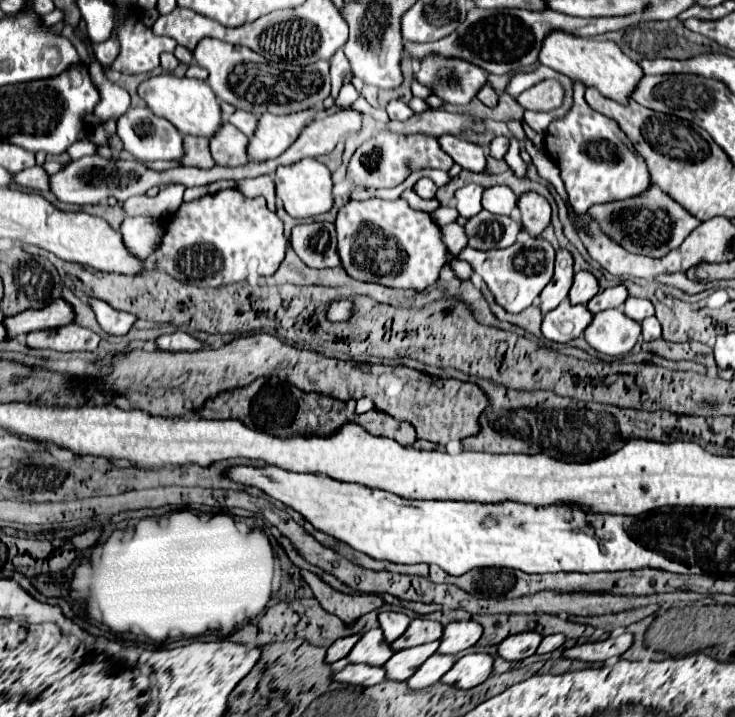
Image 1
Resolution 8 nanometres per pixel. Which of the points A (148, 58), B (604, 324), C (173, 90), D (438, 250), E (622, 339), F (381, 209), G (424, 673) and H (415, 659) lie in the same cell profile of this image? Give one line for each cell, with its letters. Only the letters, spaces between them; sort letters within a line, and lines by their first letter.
A
B E
C
D F
G
H

